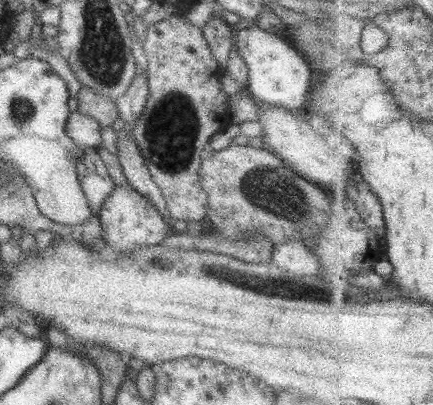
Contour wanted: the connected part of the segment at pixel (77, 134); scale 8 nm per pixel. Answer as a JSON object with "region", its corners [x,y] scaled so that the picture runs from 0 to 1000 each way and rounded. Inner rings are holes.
{"region":[[[182,274],[162,279],[150,321],[171,353],[189,365],[226,365],[240,341],[229,299]]]}

